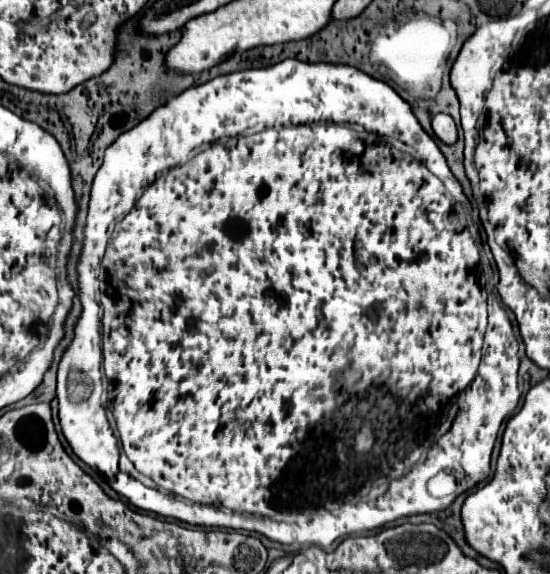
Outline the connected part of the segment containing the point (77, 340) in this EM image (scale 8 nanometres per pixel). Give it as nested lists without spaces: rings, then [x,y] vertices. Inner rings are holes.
[[[286,59],[274,67],[264,67],[264,69],[244,69],[240,73],[228,73],[228,75],[222,75],[222,77],[216,77],[204,85],[198,85],[198,87],[190,87],[186,89],[184,93],[176,95],[174,99],[170,99],[166,105],[158,107],[150,117],[146,117],[142,123],[138,123],[136,127],[132,127],[130,131],[122,133],[108,149],[106,149],[106,155],[104,155],[104,163],[100,167],[100,171],[96,173],[96,176],[92,183],[92,193],[90,193],[90,207],[88,207],[88,217],[86,217],[86,229],[84,229],[84,247],[82,247],[82,255],[80,255],[80,261],[78,261],[78,281],[80,281],[80,301],[82,301],[82,315],[76,323],[76,329],[74,329],[74,341],[70,343],[70,347],[66,349],[62,361],[60,361],[60,369],[58,369],[58,387],[56,387],[56,399],[58,399],[58,415],[60,415],[60,427],[62,427],[62,433],[68,441],[68,445],[72,447],[72,451],[86,463],[90,465],[92,469],[100,471],[106,475],[106,479],[110,481],[110,487],[124,495],[134,507],[138,509],[144,509],[144,511],[150,511],[150,513],[156,513],[156,515],[162,515],[162,517],[168,517],[168,519],[178,519],[182,523],[190,523],[190,525],[198,525],[198,527],[226,527],[226,529],[244,529],[244,531],[254,531],[254,533],[262,533],[266,535],[268,539],[272,541],[278,541],[282,545],[290,545],[290,543],[300,543],[300,545],[318,545],[325,551],[332,550],[332,543],[338,539],[338,537],[346,537],[348,535],[354,535],[354,533],[365,534],[368,531],[378,529],[390,521],[396,521],[400,517],[410,517],[410,515],[420,515],[420,513],[434,513],[434,511],[444,511],[454,499],[456,495],[472,489],[474,485],[478,485],[480,481],[484,481],[488,475],[490,475],[491,470],[491,455],[494,449],[494,443],[496,443],[496,437],[498,437],[498,429],[502,425],[502,421],[506,417],[510,417],[518,405],[518,399],[520,399],[520,393],[518,393],[518,365],[520,365],[520,359],[518,359],[518,341],[514,337],[514,331],[512,331],[512,323],[508,319],[506,310],[503,304],[495,292],[495,285],[498,282],[497,273],[486,274],[485,272],[498,272],[496,262],[490,251],[489,245],[487,248],[482,246],[481,235],[479,226],[476,223],[470,223],[474,226],[469,226],[466,219],[458,213],[456,203],[463,204],[467,201],[463,189],[458,182],[458,180],[451,173],[446,157],[440,151],[438,145],[434,139],[422,129],[422,125],[418,123],[418,119],[414,117],[410,105],[390,87],[386,85],[384,81],[378,81],[366,73],[362,73],[360,69],[356,67],[350,67],[350,65],[330,65],[330,63],[302,63],[302,61],[296,61],[296,59]],[[334,121],[344,121],[344,123],[360,123],[364,127],[366,133],[372,133],[372,137],[364,137],[360,135],[358,131],[352,131],[350,127],[344,127],[344,125],[338,125]],[[394,139],[400,141],[402,145],[414,149],[422,161],[414,159],[410,153],[398,149],[394,145]],[[100,274],[100,279],[102,279],[102,291],[106,291],[106,297],[112,301],[112,307],[106,307],[102,315],[102,327],[100,327],[100,301],[98,297],[102,296],[100,290],[100,281],[98,279]],[[100,361],[102,361],[102,369],[104,369],[104,375],[106,379],[112,383],[112,391],[110,391],[110,399],[108,399],[108,409],[114,413],[116,417],[116,423],[118,423],[118,431],[122,431],[122,449],[124,453],[128,455],[128,459],[136,465],[136,469],[150,477],[158,487],[146,487],[142,485],[140,481],[132,479],[130,475],[122,473],[119,467],[120,459],[120,447],[118,444],[118,439],[115,437],[114,432],[110,429],[110,423],[106,419],[106,409],[100,401],[100,395],[102,395],[102,369],[100,369]],[[458,395],[458,415],[456,419],[452,421],[452,427],[444,433],[448,435],[448,441],[442,441],[444,435],[436,437],[430,433],[426,435],[426,427],[430,423],[430,417],[436,417],[436,413],[440,409],[444,409],[452,397]],[[412,449],[426,449],[424,453],[424,461],[416,461],[414,465],[408,465],[408,455],[412,453]],[[438,471],[446,471],[446,473],[452,473],[458,481],[458,493],[456,495],[450,495],[450,497],[444,497],[444,499],[434,499],[428,491],[426,491],[426,483],[428,479],[432,479]]]

